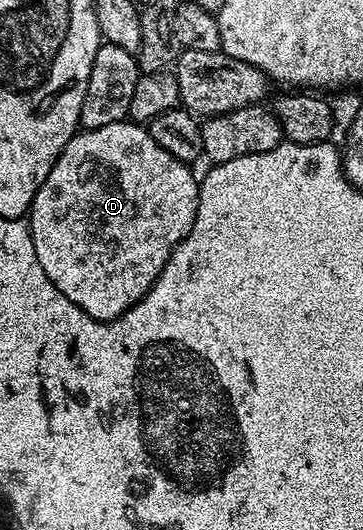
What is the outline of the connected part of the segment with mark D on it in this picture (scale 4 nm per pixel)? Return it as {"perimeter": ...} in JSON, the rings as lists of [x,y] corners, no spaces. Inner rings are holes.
{"perimeter":[[[126,119],[107,123],[107,127],[81,129],[74,133],[70,141],[63,147],[56,163],[51,167],[51,175],[43,179],[43,187],[39,187],[33,200],[33,206],[27,214],[29,234],[35,243],[35,255],[39,255],[39,267],[47,271],[47,279],[51,279],[51,283],[55,283],[55,287],[59,287],[59,291],[63,291],[63,295],[67,295],[67,299],[75,303],[75,307],[91,315],[91,319],[114,321],[119,315],[126,313],[134,303],[145,298],[147,291],[159,279],[167,259],[173,254],[174,247],[193,230],[197,214],[199,181],[196,176],[193,178],[193,173],[189,169],[192,168],[186,162],[175,159],[175,155],[163,151],[163,147],[159,147],[159,143],[151,139],[148,128],[141,123],[134,123]]]}

